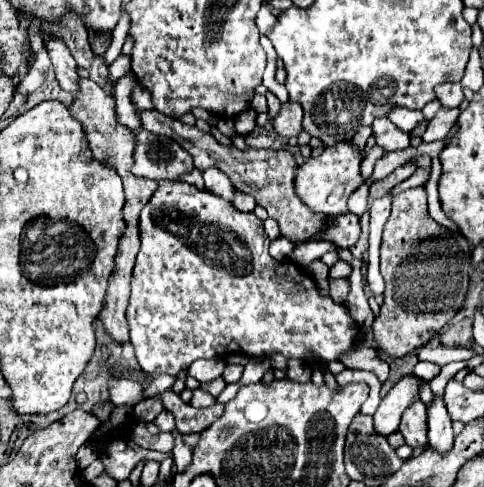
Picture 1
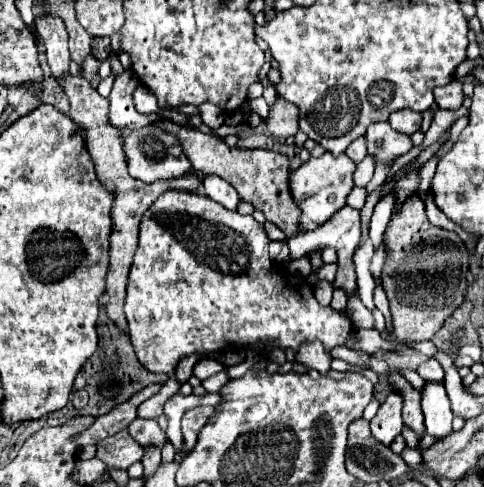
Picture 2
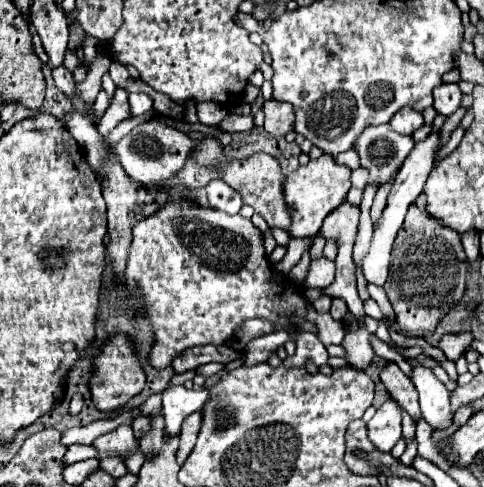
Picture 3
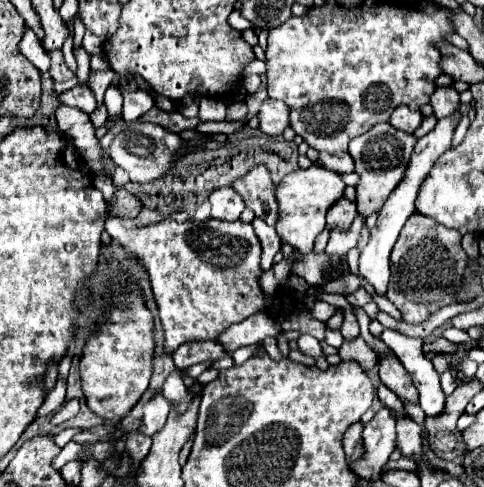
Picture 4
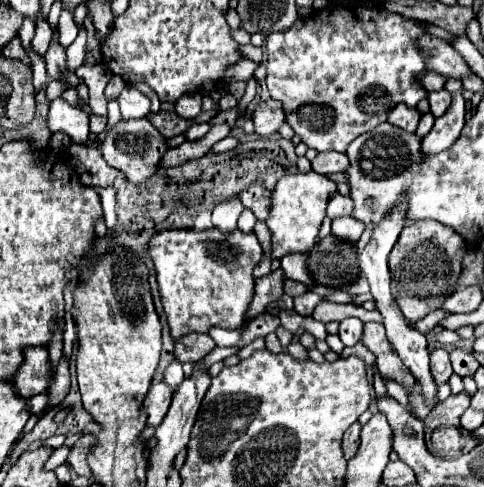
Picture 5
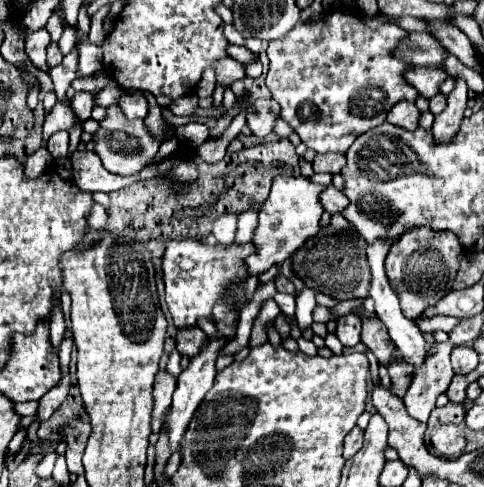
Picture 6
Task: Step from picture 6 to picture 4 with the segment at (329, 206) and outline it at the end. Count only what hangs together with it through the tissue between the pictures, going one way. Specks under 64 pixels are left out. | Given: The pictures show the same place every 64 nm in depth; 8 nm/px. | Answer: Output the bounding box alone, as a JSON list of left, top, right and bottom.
[328,198,356,228]

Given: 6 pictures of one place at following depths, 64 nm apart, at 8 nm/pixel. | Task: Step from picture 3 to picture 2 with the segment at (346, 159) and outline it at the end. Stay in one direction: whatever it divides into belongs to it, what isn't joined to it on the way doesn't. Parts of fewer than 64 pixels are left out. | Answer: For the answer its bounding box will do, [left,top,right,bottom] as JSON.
[344,136,366,164]

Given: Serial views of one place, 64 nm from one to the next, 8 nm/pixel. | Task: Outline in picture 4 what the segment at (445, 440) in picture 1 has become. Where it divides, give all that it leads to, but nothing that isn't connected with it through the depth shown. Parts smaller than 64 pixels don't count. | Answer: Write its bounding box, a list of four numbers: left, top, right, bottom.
[382,328,444,416]

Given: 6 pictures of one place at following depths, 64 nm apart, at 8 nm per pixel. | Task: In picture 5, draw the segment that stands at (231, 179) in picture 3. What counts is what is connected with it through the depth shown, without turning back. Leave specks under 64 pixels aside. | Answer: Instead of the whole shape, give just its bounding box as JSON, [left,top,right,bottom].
[240,184,270,220]

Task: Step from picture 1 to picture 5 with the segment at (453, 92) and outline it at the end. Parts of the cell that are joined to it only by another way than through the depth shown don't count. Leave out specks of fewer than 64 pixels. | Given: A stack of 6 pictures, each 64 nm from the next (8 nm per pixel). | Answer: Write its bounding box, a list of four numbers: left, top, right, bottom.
[428,90,452,118]

